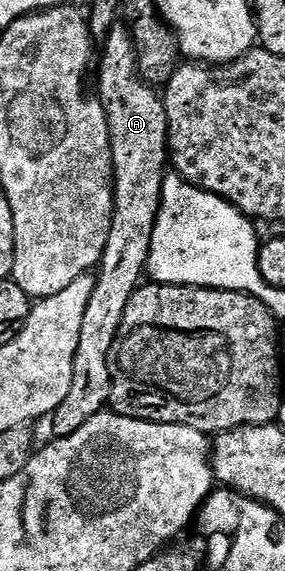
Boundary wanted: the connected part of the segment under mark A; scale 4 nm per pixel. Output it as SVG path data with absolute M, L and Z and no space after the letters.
M119 22L112 26L112 30L108 34L106 40L100 44L100 59L96 64L96 72L98 68L98 92L97 99L101 100L104 106L104 114L108 118L108 130L110 131L110 145L112 146L112 162L114 163L114 217L112 218L112 226L108 230L108 246L104 246L104 254L102 255L102 263L96 272L94 289L92 290L92 298L88 298L88 310L84 310L84 326L80 326L80 346L76 346L76 358L74 359L74 373L72 374L72 390L68 390L68 398L64 398L64 402L52 414L54 420L55 437L67 436L76 430L80 430L80 426L84 426L84 422L88 422L96 413L103 411L111 403L110 395L110 351L112 350L112 342L116 338L116 334L120 330L120 322L124 318L124 310L128 306L128 302L133 298L134 293L140 287L140 281L144 276L144 269L148 258L150 257L150 247L152 246L152 234L156 226L156 218L158 217L158 208L162 205L162 187L164 186L164 178L168 175L168 145L170 142L170 127L168 126L168 118L166 117L166 105L163 97L158 96L153 87L145 84L142 76L138 72L138 55L134 49L134 43L130 37L130 30L125 23Z

